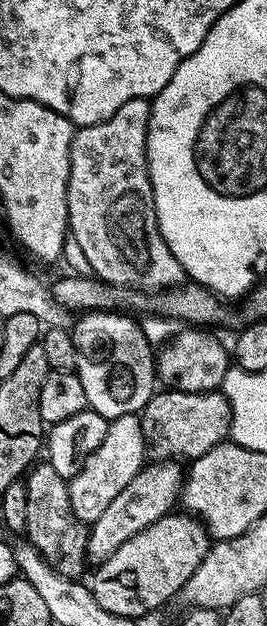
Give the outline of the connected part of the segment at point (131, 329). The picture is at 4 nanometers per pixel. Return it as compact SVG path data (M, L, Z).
M86 310L79 316L82 317L79 320L77 317L73 321L72 335L78 351L76 371L80 383L84 385L89 411L100 414L108 421L141 413L142 407L154 397L156 391L156 352L148 338L145 337L141 323L131 315L123 314L118 310L108 312Z

